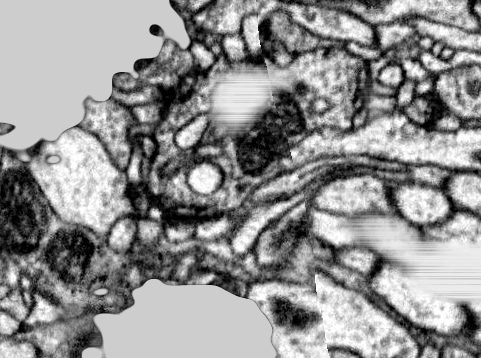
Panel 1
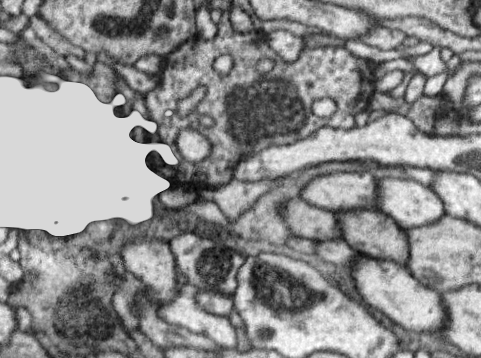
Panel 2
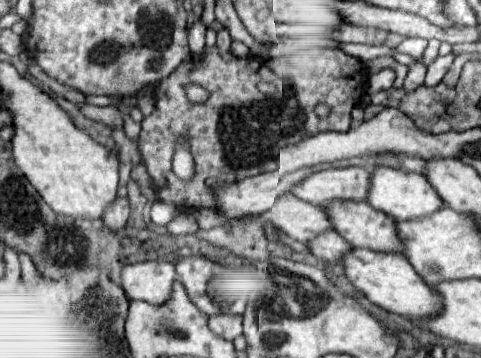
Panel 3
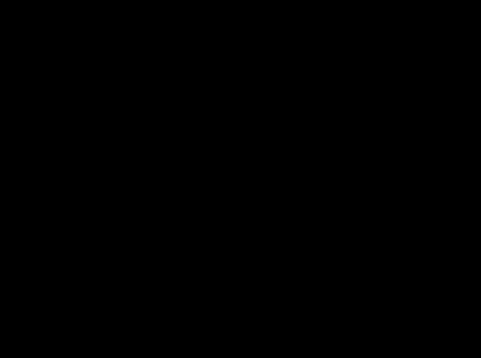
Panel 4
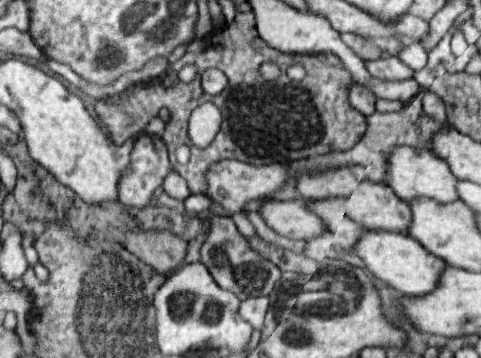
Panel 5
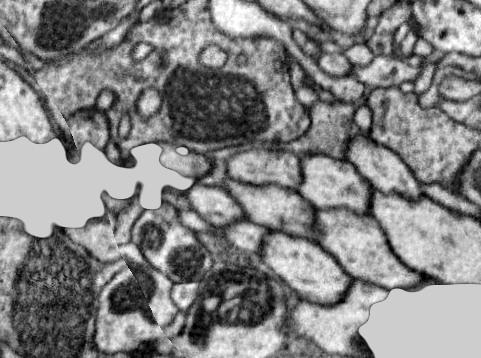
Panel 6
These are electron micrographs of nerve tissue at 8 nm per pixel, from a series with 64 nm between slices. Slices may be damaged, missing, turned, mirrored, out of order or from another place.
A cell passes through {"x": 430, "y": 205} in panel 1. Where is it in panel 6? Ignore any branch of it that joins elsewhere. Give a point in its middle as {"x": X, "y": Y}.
{"x": 326, "y": 182}

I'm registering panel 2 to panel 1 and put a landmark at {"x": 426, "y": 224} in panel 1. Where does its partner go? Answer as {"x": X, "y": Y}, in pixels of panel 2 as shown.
{"x": 424, "y": 229}

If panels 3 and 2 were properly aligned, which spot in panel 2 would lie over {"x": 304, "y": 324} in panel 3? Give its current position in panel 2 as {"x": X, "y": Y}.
{"x": 294, "y": 322}

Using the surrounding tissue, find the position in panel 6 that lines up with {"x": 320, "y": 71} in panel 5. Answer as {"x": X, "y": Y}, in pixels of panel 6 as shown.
{"x": 269, "y": 62}

